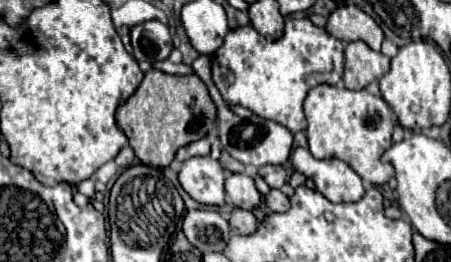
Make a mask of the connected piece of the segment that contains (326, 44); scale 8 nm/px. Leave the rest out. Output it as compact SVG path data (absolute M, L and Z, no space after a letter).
M307 18L285 20L283 36L277 40L265 40L251 26L229 30L223 46L209 56L211 78L227 108L243 106L257 116L273 120L291 132L307 128L303 114L303 100L307 92L321 84L337 84L343 76L345 44L325 32L325 28L313 26Z

